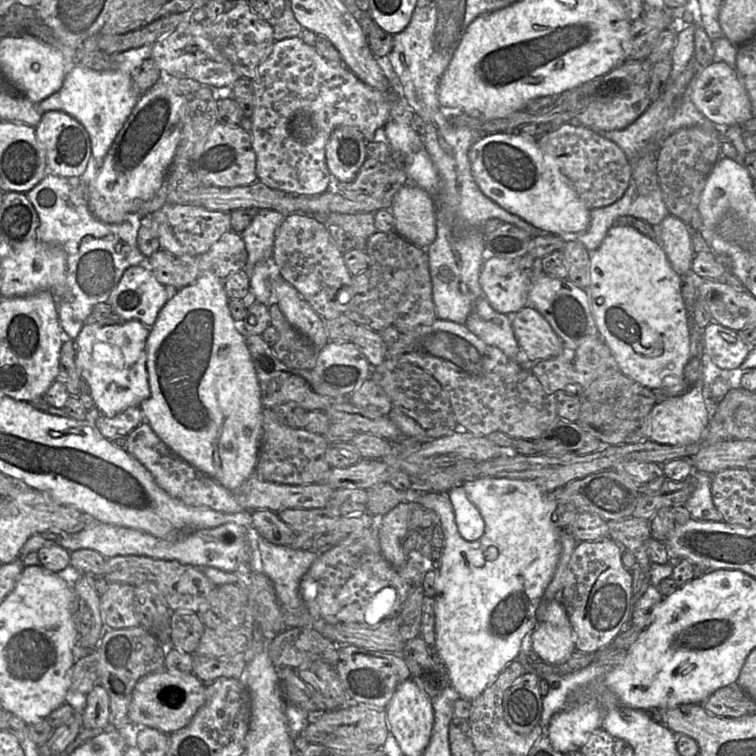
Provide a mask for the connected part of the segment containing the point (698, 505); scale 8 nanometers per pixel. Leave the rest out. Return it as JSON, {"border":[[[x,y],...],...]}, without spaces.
{"border":[[[694,471],[692,477],[695,488],[685,503],[691,517],[700,521],[723,521],[712,500],[712,475],[707,472]]]}

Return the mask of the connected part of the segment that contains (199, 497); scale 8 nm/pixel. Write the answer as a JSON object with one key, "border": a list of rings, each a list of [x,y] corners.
{"border":[[[143,421],[142,424],[128,434],[126,451],[152,474],[157,485],[171,497],[189,506],[206,506],[227,515],[247,514],[258,509],[278,513],[288,508],[325,508],[328,506],[335,490],[331,486],[322,483],[304,485],[277,484],[264,481],[255,473],[239,490],[230,491],[178,456],[157,436],[146,421]]]}

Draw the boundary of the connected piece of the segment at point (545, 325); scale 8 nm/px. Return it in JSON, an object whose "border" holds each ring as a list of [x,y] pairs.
{"border":[[[526,305],[516,314],[510,317],[514,336],[525,356],[530,362],[537,362],[554,358],[561,354],[564,343],[558,334],[553,330],[549,322],[534,308]]]}

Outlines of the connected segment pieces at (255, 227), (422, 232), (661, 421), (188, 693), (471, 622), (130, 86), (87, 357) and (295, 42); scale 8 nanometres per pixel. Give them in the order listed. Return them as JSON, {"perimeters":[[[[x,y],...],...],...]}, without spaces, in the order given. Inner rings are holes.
{"perimeters":[[[[272,209],[256,211],[250,224],[240,233],[247,250],[247,263],[243,270],[251,270],[259,263],[270,258],[273,262],[273,250],[277,229],[286,215]]],[[[407,183],[395,194],[391,208],[395,231],[421,248],[436,237],[436,201],[424,189]]],[[[699,378],[687,393],[658,400],[651,412],[648,439],[657,444],[672,446],[696,443],[702,438],[710,418],[711,408],[704,396],[704,379]]],[[[162,670],[140,678],[132,692],[128,718],[133,727],[150,727],[167,735],[186,727],[206,699],[206,684],[192,672]]],[[[478,478],[475,479],[473,481],[467,481],[465,482],[462,486],[458,486],[453,488],[452,490],[449,490],[448,492],[443,492],[443,493],[436,493],[436,492],[428,492],[428,493],[420,493],[420,495],[417,498],[417,503],[421,504],[424,507],[428,507],[429,509],[434,510],[438,516],[440,517],[441,520],[441,524],[442,527],[444,529],[444,533],[445,533],[445,546],[442,549],[443,551],[443,558],[442,558],[442,564],[439,568],[439,575],[435,581],[435,589],[436,589],[436,595],[435,595],[435,627],[436,627],[436,634],[437,634],[437,650],[438,653],[442,659],[442,662],[444,663],[444,665],[447,668],[447,672],[449,675],[449,680],[451,682],[451,684],[453,685],[454,689],[458,692],[458,694],[460,695],[460,698],[472,701],[475,698],[477,698],[486,688],[488,688],[499,676],[499,674],[503,671],[503,669],[512,661],[517,660],[518,655],[520,654],[520,647],[522,644],[522,641],[524,639],[524,637],[526,636],[526,634],[531,633],[537,626],[537,608],[539,606],[540,600],[546,590],[546,588],[548,587],[548,585],[550,584],[558,560],[559,560],[559,556],[560,556],[560,552],[561,552],[561,540],[560,540],[560,534],[562,529],[559,528],[559,526],[555,523],[556,520],[556,516],[555,516],[555,510],[557,508],[557,503],[555,501],[553,501],[548,493],[550,492],[545,492],[543,491],[535,482],[531,481],[531,480],[522,480],[522,479],[509,479],[509,478]],[[462,487],[462,489],[464,490],[464,492],[467,494],[468,499],[470,500],[470,502],[472,502],[476,508],[479,510],[480,514],[482,515],[483,519],[484,519],[484,523],[485,523],[485,530],[484,530],[484,534],[482,535],[482,537],[478,540],[475,541],[468,541],[466,539],[464,539],[458,529],[458,525],[457,525],[457,521],[456,521],[456,515],[455,515],[455,509],[454,509],[454,505],[450,499],[450,496],[453,492],[457,492],[457,488]]],[[[148,44],[111,55],[114,58],[114,68],[107,71],[96,71],[78,64],[66,74],[57,92],[37,104],[38,109],[42,114],[61,111],[80,122],[88,132],[92,156],[100,167],[141,95],[131,78],[132,71],[145,59],[151,58],[151,54],[152,45]]],[[[128,320],[118,325],[85,324],[74,340],[75,364],[80,376],[91,387],[91,397],[102,415],[113,417],[125,409],[136,406],[150,397],[147,372],[147,338],[150,329],[137,320]]],[[[300,37],[284,38],[274,41],[269,54],[258,65],[254,77],[251,79],[254,94],[254,108],[251,116],[252,147],[256,154],[256,174],[259,180],[270,188],[283,191],[288,194],[316,195],[325,192],[333,186],[333,178],[327,167],[325,158],[326,143],[332,131],[340,126],[357,127],[367,142],[376,136],[377,129],[383,128],[388,120],[391,98],[375,88],[370,87],[359,80],[343,63],[336,63],[323,58],[314,46],[306,44]]]]}

